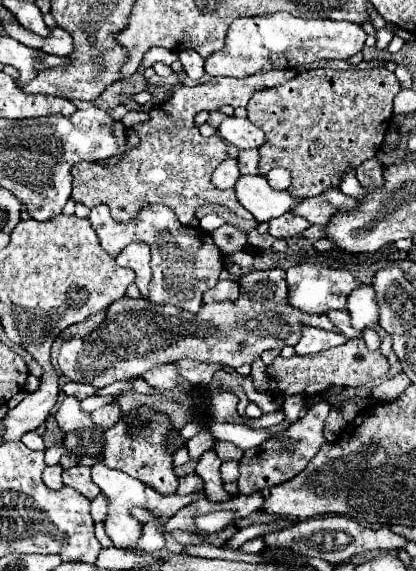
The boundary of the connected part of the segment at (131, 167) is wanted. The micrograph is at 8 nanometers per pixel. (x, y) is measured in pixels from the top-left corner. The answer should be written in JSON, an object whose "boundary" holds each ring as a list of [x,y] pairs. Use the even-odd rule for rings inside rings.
{"boundary":[[[274,70],[254,74],[250,78],[212,78],[200,86],[178,86],[172,90],[168,102],[162,102],[150,110],[150,120],[136,124],[126,130],[136,132],[140,144],[126,150],[120,162],[112,168],[98,166],[96,162],[78,162],[72,166],[72,200],[88,208],[106,204],[116,222],[128,222],[136,214],[154,204],[164,204],[174,210],[184,226],[196,226],[196,208],[204,204],[220,204],[230,208],[236,216],[246,218],[246,208],[236,200],[234,190],[216,190],[212,186],[212,172],[224,158],[228,150],[218,138],[202,138],[196,130],[194,116],[204,108],[220,108],[231,105],[233,108],[246,107],[254,92],[282,86],[292,80],[296,70]]]}

